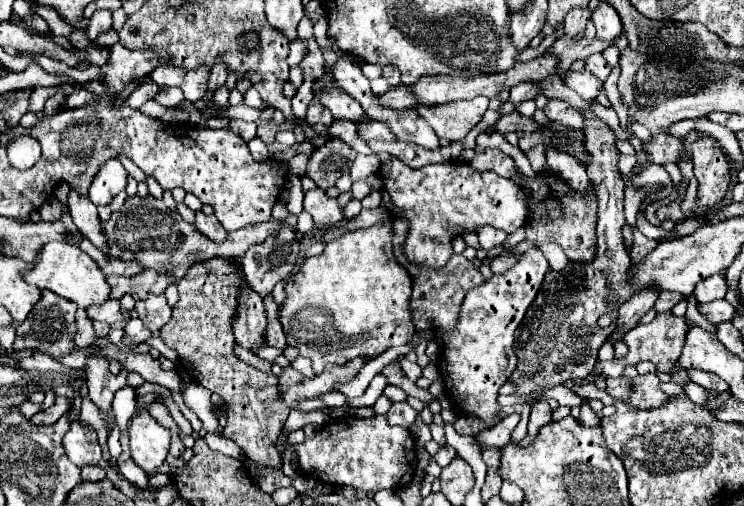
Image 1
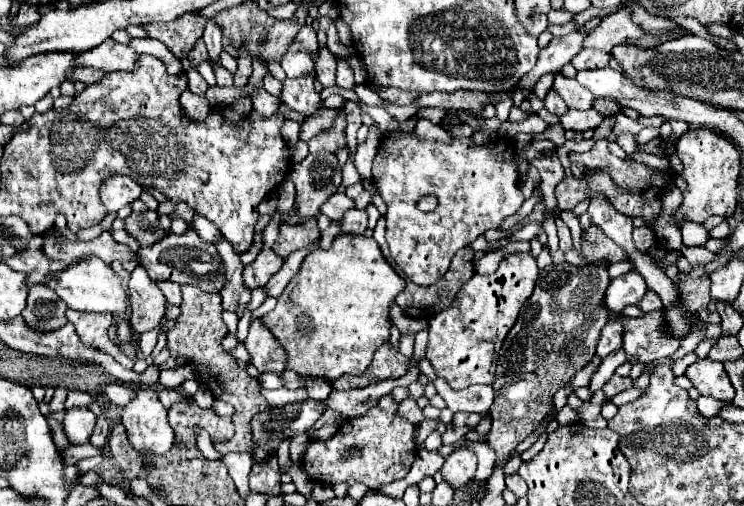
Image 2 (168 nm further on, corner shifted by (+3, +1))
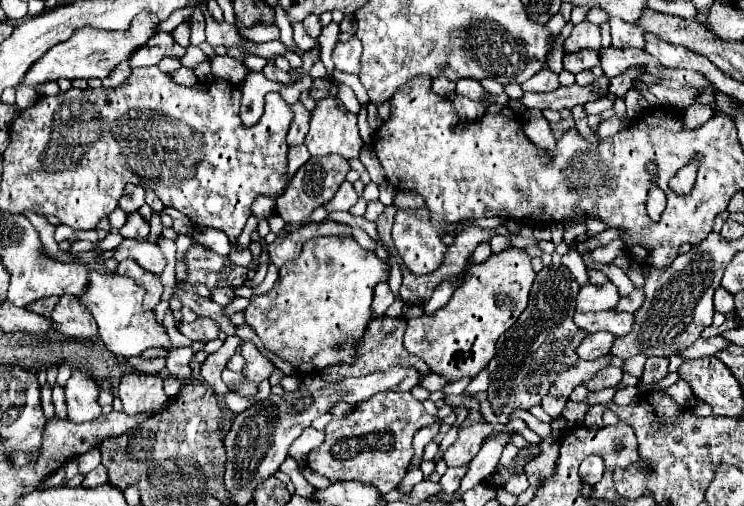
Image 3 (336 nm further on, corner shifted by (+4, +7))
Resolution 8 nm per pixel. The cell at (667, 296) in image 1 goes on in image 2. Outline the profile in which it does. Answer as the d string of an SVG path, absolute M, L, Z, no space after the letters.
M650 290L650 292L646 294L646 298L644 298L644 302L640 302L640 308L642 308L644 312L658 310L658 308L660 308L660 298L658 298L658 294Z

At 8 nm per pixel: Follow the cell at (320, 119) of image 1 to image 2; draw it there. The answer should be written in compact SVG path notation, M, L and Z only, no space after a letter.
M302 76L302 78L286 78L282 88L282 102L288 104L292 110L304 114L306 118L318 112L322 106L320 94L314 90L314 76Z

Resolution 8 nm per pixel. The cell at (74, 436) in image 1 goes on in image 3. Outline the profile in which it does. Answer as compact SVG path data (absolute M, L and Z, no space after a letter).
M75 370L65 384L65 400L69 408L71 422L91 422L101 416L101 406L97 402L99 386L93 376Z

